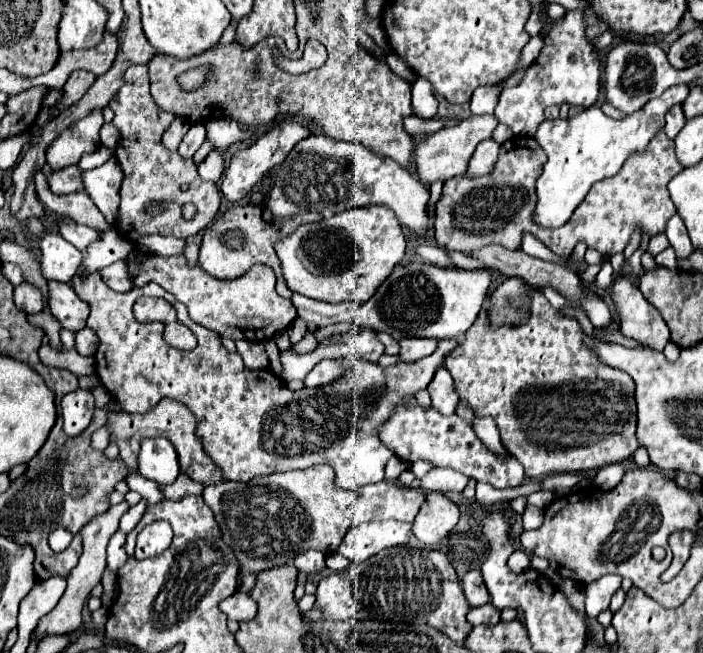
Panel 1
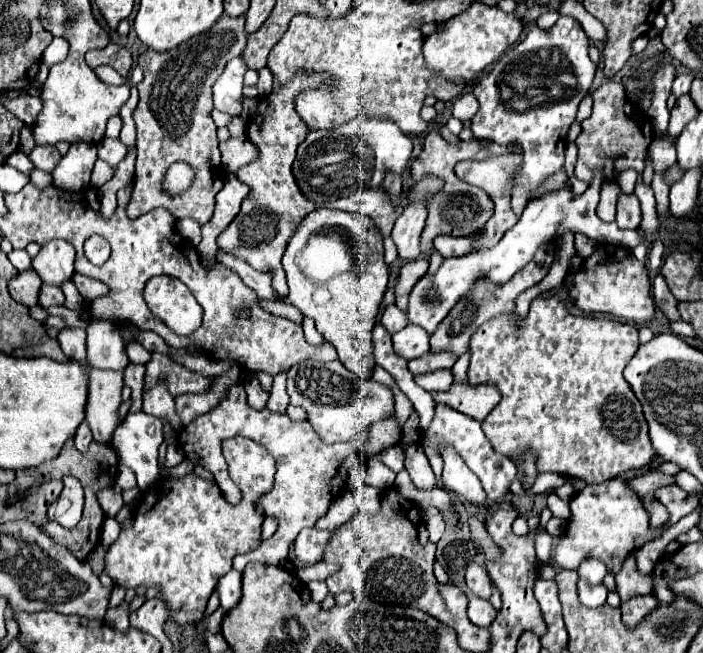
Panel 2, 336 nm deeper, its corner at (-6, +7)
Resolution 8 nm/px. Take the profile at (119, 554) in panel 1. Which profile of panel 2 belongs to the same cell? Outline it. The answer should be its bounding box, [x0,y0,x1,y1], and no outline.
[101,519,121,547]

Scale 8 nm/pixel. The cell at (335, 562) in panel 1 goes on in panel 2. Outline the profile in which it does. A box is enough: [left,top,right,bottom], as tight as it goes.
[309,561,339,579]

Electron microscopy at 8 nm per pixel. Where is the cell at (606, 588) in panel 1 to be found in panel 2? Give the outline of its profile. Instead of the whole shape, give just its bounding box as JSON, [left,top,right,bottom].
[579,581,607,607]

